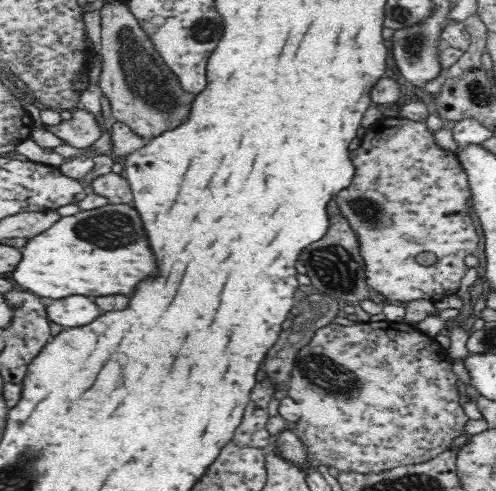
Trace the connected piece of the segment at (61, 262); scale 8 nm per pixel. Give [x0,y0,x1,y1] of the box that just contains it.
[12,204,158,300]

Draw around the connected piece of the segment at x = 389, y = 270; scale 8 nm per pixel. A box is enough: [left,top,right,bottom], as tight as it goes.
[334,118,480,302]

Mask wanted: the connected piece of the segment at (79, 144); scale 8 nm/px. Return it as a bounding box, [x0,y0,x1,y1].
[44,108,102,148]

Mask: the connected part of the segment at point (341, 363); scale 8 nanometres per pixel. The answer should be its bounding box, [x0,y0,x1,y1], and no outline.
[284,322,470,474]

